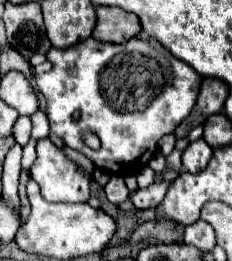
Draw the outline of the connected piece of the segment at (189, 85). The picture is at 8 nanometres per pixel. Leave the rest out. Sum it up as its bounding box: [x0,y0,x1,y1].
[35,32,201,174]

